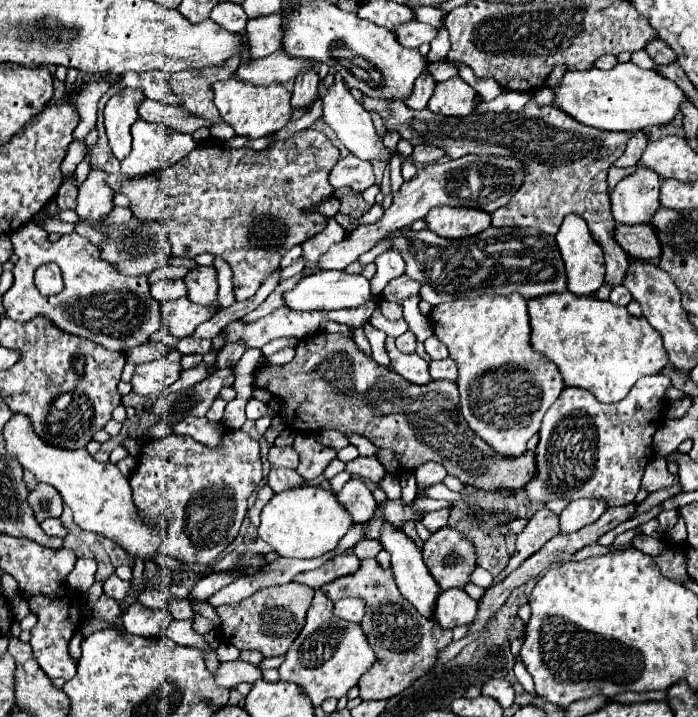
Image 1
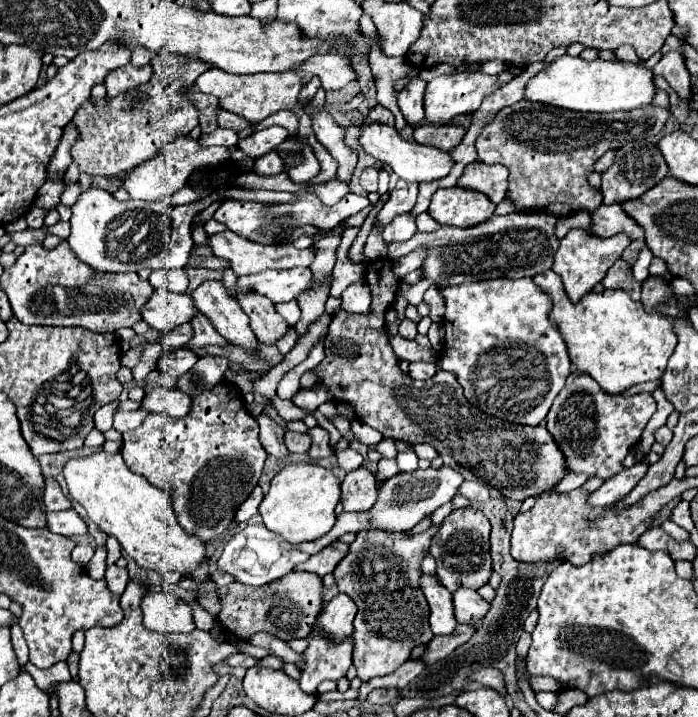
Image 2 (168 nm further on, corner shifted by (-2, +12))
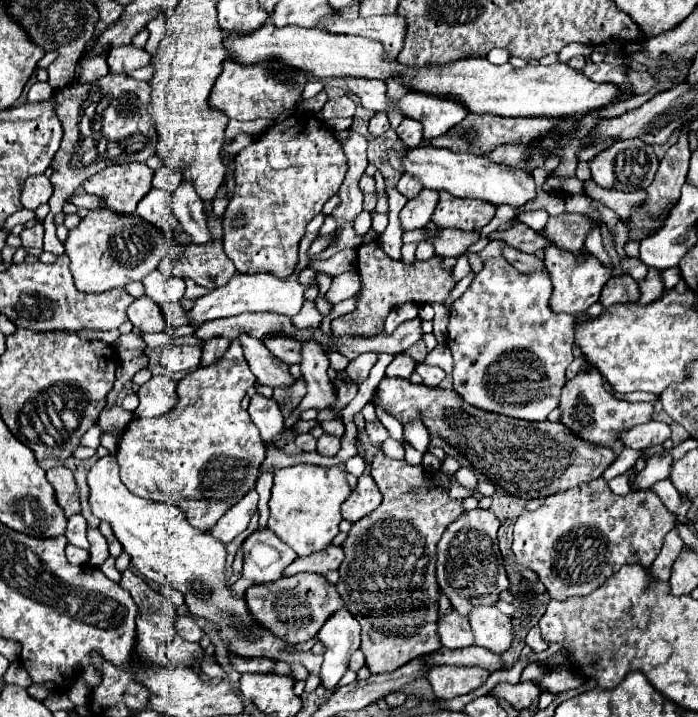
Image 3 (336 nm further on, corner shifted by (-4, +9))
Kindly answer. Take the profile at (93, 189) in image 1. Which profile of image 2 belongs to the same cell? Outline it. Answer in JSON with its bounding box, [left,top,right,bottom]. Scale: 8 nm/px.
[66,187,296,272]

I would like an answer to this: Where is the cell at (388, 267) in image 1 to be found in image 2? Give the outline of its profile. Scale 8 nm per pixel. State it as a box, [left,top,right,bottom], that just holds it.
[382,212,416,244]

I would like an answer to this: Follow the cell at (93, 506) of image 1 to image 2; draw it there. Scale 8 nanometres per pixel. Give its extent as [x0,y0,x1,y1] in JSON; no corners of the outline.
[64,452,208,576]

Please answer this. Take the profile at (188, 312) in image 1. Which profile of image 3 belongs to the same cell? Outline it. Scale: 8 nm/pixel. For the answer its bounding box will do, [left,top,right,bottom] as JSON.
[128,295,166,333]

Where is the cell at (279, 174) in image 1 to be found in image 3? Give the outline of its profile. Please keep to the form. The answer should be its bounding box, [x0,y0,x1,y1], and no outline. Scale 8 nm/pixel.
[262,333,300,363]

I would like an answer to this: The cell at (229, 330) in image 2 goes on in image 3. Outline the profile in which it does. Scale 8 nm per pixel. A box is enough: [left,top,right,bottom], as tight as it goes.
[238,335,294,387]

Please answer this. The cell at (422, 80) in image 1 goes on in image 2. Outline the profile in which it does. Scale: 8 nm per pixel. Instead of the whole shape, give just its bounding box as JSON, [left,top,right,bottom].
[398,76,426,126]

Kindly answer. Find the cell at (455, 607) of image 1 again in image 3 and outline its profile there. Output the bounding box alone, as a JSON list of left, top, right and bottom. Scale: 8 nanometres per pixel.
[468,605,512,653]

